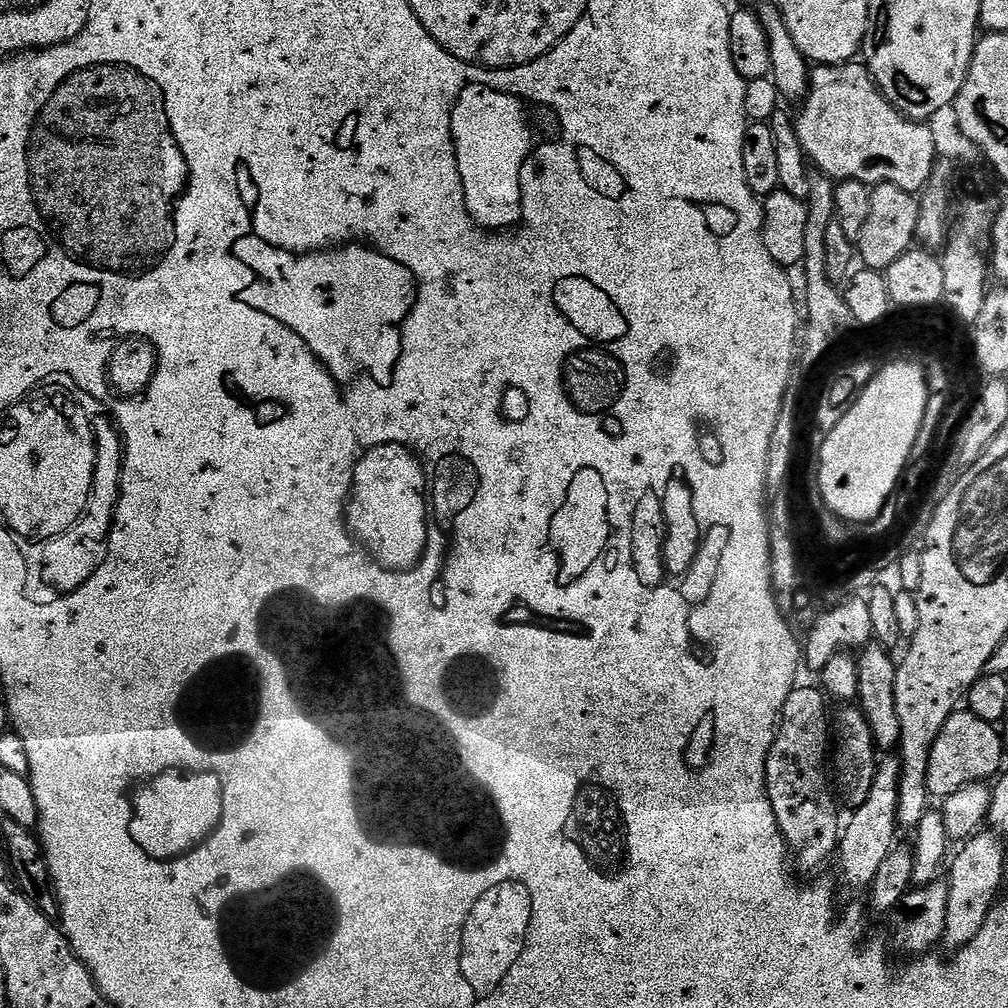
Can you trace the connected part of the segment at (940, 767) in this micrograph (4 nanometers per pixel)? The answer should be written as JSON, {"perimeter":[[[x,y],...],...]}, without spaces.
{"perimeter":[[[953,712],[930,752],[930,770],[926,778],[929,797],[943,798],[954,794],[954,790],[962,790],[962,786],[991,781],[1004,764],[1004,740],[998,729],[996,724],[978,718],[973,712]]]}

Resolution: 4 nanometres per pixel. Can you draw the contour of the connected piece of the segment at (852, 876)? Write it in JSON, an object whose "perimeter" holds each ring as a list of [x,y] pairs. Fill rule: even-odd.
{"perimeter":[[[881,759],[876,765],[874,786],[867,795],[866,802],[852,813],[852,821],[847,821],[838,845],[838,861],[844,880],[852,888],[867,890],[874,882],[874,874],[882,867],[882,862],[891,854],[897,843],[898,794],[900,793],[900,761]]]}

